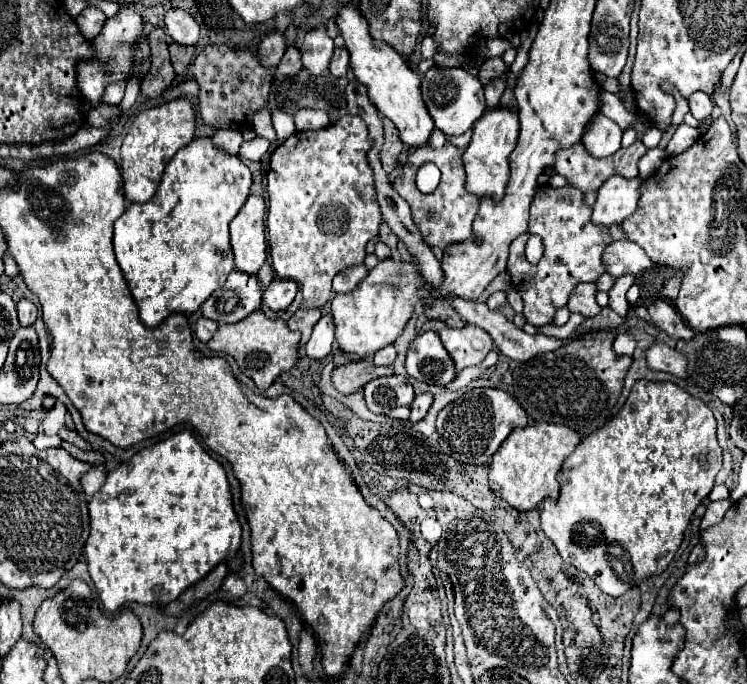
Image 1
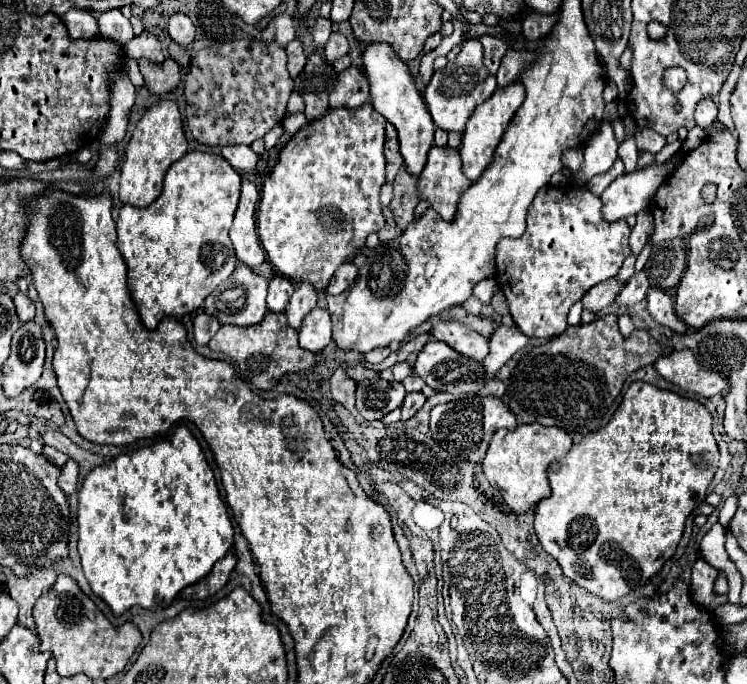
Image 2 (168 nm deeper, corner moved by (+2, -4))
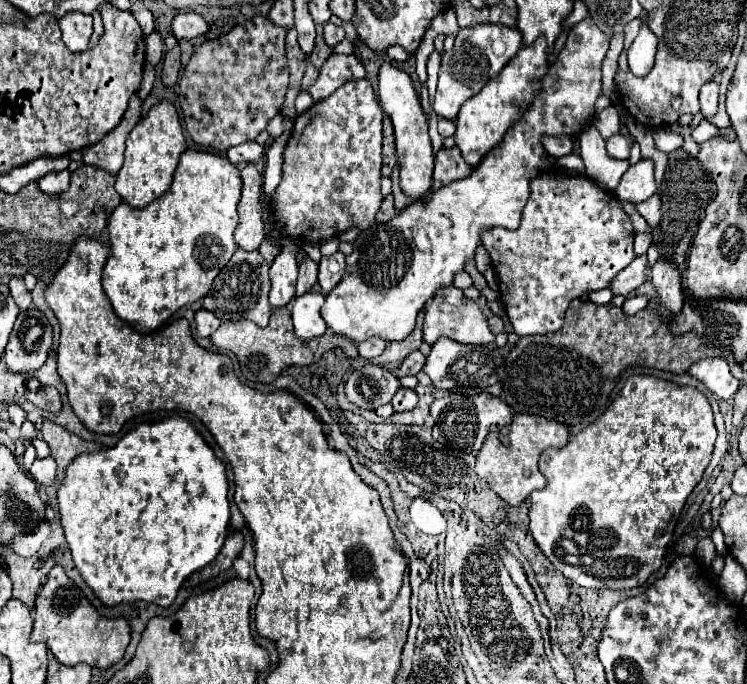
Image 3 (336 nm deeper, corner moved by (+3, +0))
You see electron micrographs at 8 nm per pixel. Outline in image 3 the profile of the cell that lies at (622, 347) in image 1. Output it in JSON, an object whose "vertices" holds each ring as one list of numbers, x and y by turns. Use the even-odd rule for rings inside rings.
{"vertices":[[630,296,626,302,624,302,624,312,628,314,628,316,632,316,632,314,636,314,636,312,640,312,640,310,644,310,648,306,648,296]]}

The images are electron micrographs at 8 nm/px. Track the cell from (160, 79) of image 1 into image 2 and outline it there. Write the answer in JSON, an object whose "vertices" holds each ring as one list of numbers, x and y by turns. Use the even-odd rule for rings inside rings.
{"vertices":[[165,58,165,62,161,62,161,64,151,64,151,62,141,60,139,68,145,78,145,86,151,94,171,92,181,80,179,66,171,58]]}

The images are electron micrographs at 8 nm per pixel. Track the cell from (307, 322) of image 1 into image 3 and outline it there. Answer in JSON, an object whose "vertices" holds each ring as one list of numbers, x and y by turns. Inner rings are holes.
{"vertices":[[308,256,300,262,300,266,298,266,300,274,298,274,298,284,296,284,296,296,312,290,312,286,318,282,318,278,316,278,316,266,318,264,314,260,310,260]]}

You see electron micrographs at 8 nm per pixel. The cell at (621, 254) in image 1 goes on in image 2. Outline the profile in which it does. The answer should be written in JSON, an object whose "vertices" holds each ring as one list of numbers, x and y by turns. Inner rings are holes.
{"vertices":[[641,210,641,214,637,214,637,224,631,232,629,238,629,246,633,254,639,254,643,250,643,246,647,244,647,238,651,234,651,218,649,218,649,210]]}

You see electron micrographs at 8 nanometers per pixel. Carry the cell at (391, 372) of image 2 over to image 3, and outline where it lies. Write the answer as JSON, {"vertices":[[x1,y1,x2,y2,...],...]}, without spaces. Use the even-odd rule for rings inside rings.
{"vertices":[[416,350,416,352,412,352,404,362,402,362,402,366,398,366,398,370,394,372,398,378,402,378,402,376,408,376,408,374,418,374,422,368,424,368,424,364,426,364,426,356,420,352,420,350]]}

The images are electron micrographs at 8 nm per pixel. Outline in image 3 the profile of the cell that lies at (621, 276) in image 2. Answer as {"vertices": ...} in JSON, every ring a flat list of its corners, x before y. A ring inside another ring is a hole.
{"vertices":[[652,232,636,234,636,236,634,236,634,254,636,254,636,256,646,254,646,250,652,246,652,242,654,242,654,234,652,234]]}

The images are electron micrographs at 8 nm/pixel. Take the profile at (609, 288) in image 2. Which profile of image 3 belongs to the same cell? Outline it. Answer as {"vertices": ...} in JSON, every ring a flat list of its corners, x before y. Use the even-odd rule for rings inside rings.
{"vertices":[[636,256,634,262,624,268,614,282,610,284,614,294,622,294,622,296,630,296,640,284,644,284,650,278,650,270,648,270,648,258,646,256]]}

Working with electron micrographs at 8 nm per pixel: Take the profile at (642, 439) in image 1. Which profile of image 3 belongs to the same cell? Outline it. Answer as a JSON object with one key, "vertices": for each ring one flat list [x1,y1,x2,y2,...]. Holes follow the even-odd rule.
{"vertices":[[646,374,630,376,626,380,622,392,618,394,618,398,612,402,612,406,600,418,596,418,592,424,588,424,584,430,580,430,564,448,546,448,542,452,542,456,538,460,538,468,546,476,546,486,542,490,532,492,528,498,530,532,536,540,536,544,540,546,544,556,554,564,554,568,558,568,566,578,574,580,576,584,580,584,584,588,628,590,628,588,638,586,638,584,642,586,650,578,650,574,662,566,666,546,672,538,672,532,674,532,676,520,684,508,684,502,690,496,690,492,694,490,694,486,700,482,700,478,702,478,702,474,710,462,714,440,716,440,714,416,712,416,710,402,706,400,706,396,702,392,698,392,692,386,676,386,676,384,662,380,662,378,656,378,656,376,646,376]]}

